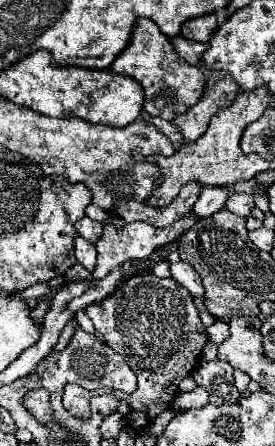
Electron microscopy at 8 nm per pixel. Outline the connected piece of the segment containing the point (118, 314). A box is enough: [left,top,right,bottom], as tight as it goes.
[63,273,205,429]

